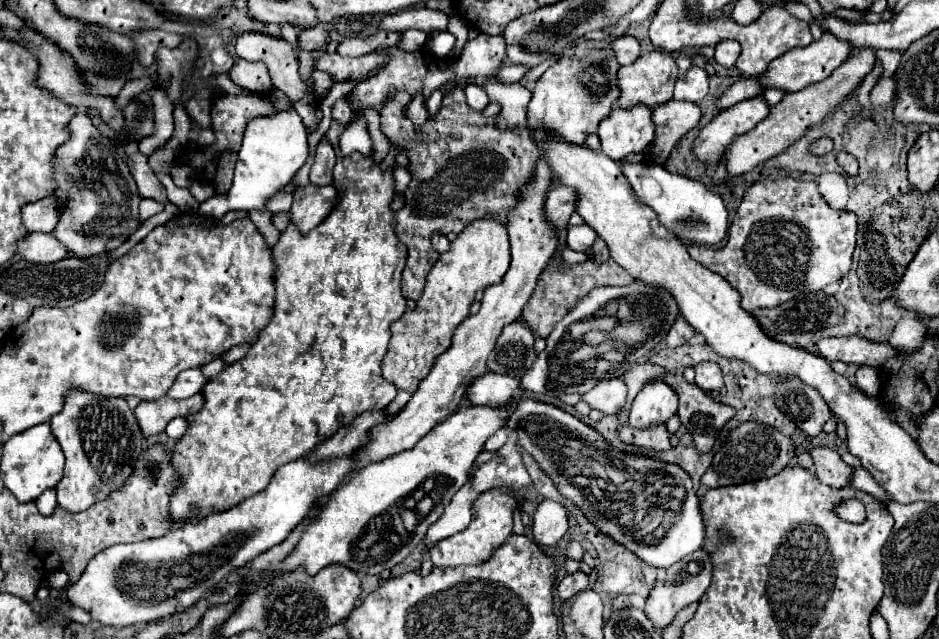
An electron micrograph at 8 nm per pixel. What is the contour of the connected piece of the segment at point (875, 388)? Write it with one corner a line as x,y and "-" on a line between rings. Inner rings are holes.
860,366
856,372
856,386
860,386
862,394
878,396
880,392
880,374
876,368
870,366

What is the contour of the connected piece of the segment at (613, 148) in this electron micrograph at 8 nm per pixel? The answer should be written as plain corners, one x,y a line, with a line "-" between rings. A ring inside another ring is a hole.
614,108
612,116
598,126
602,152
616,162
628,154
642,154
652,142
654,128
650,116
650,108
632,108
632,112

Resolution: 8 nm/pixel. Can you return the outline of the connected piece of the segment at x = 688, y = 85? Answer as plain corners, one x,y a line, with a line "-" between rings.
692,66
684,78
676,82
674,100
686,100
698,104
708,94
708,74
706,70

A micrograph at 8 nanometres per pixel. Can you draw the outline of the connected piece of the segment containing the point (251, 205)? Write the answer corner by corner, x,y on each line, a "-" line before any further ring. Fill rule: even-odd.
294,108
282,110
276,116
264,116
250,120
244,130
242,148
238,152
236,170
234,170
234,184
230,192
218,198
210,198
200,204
200,214
208,218
222,218
228,210
254,210
254,208
266,208
266,200
276,194
280,188
284,188
294,174
300,170
300,166
308,158
308,140
306,140
306,128
302,124
302,118

